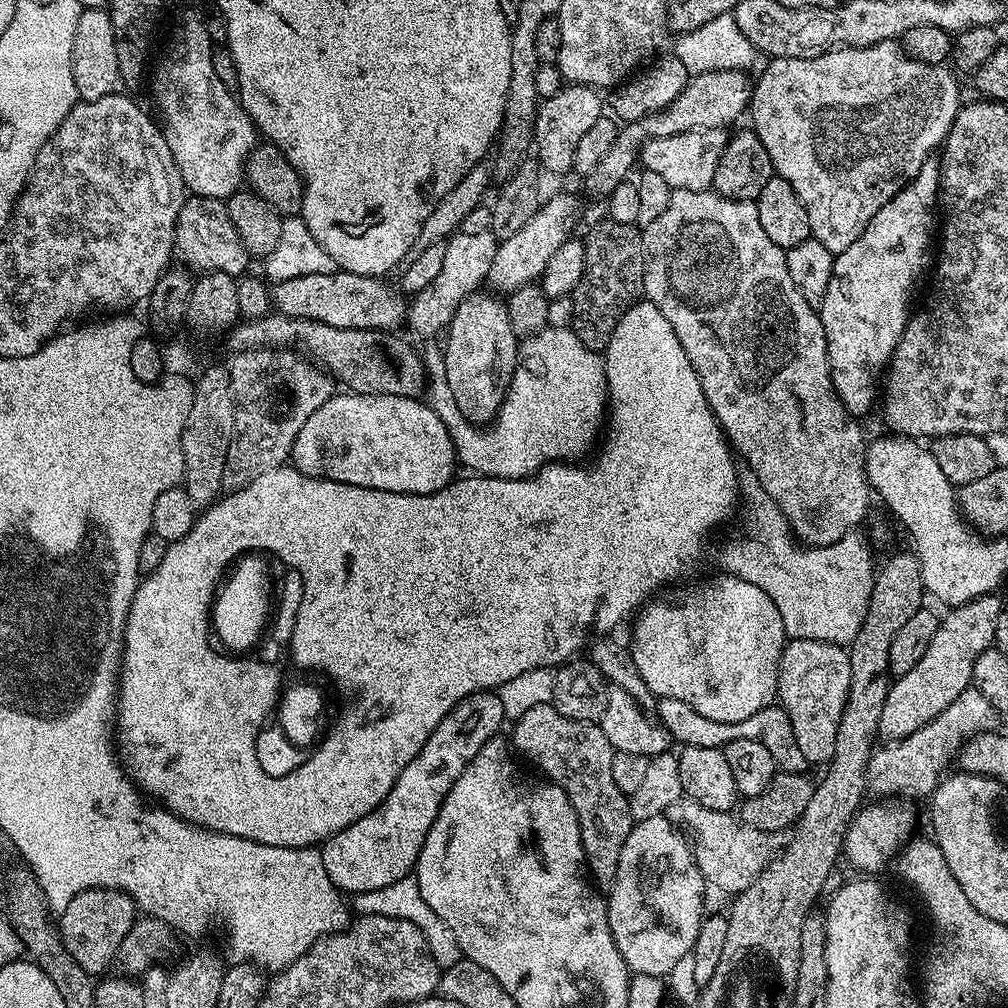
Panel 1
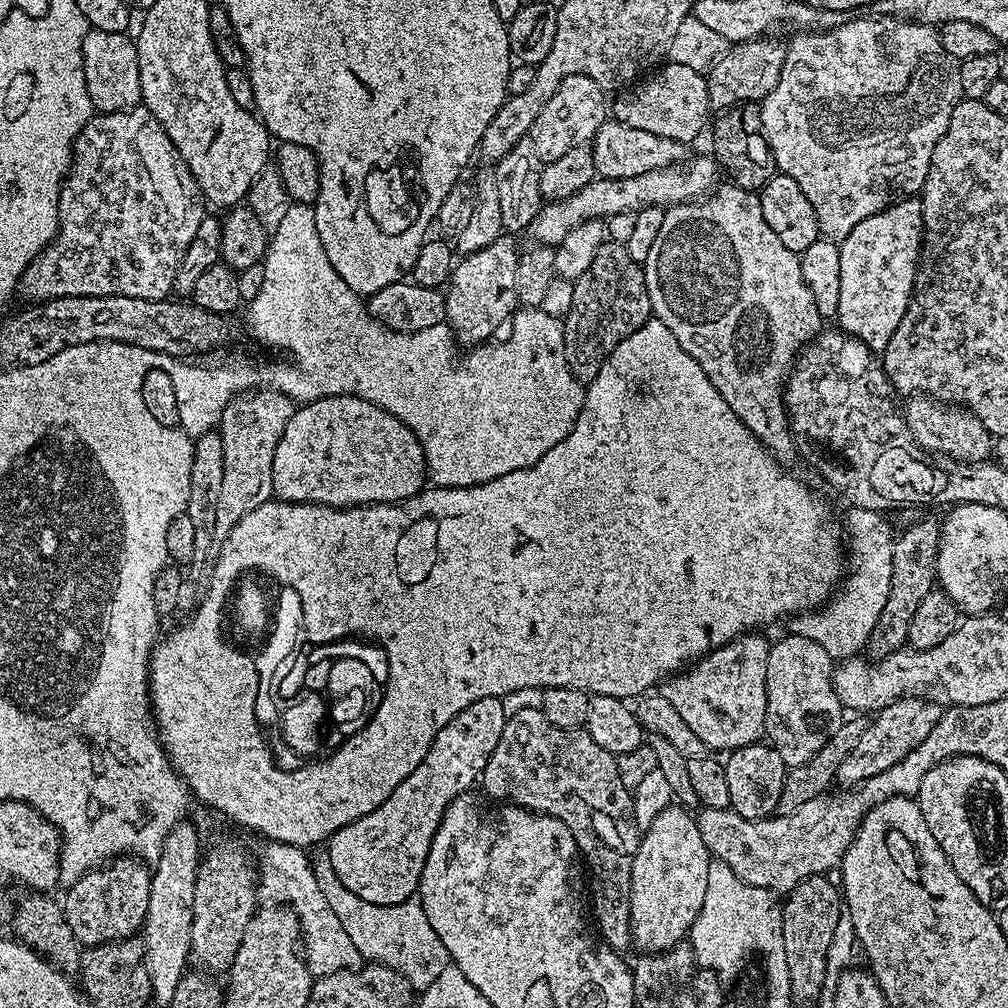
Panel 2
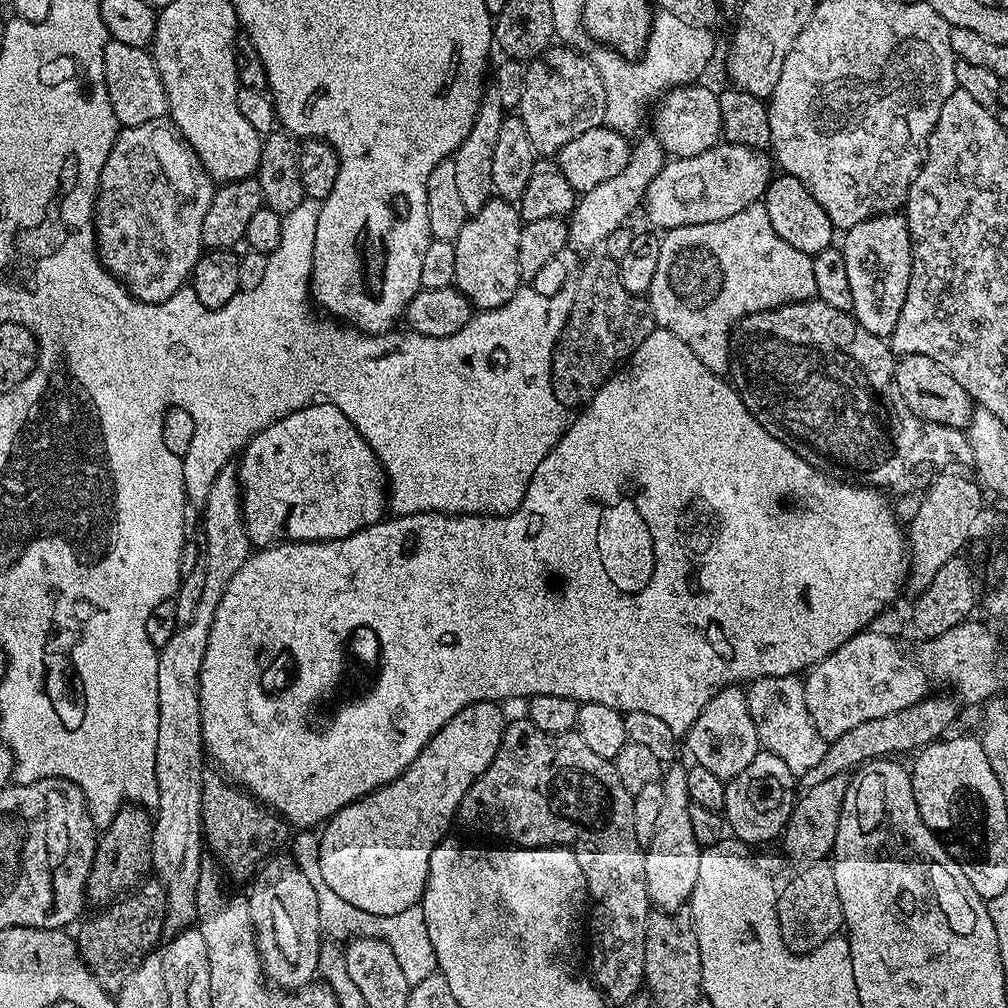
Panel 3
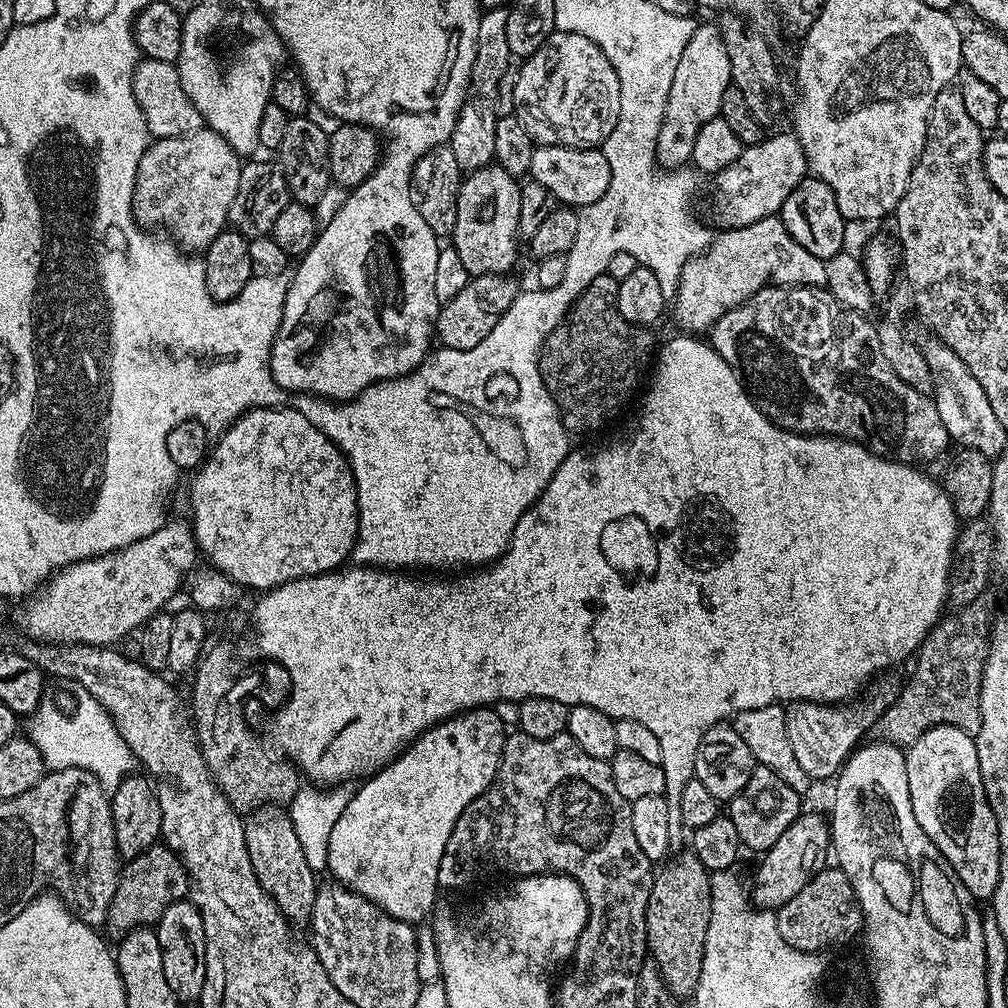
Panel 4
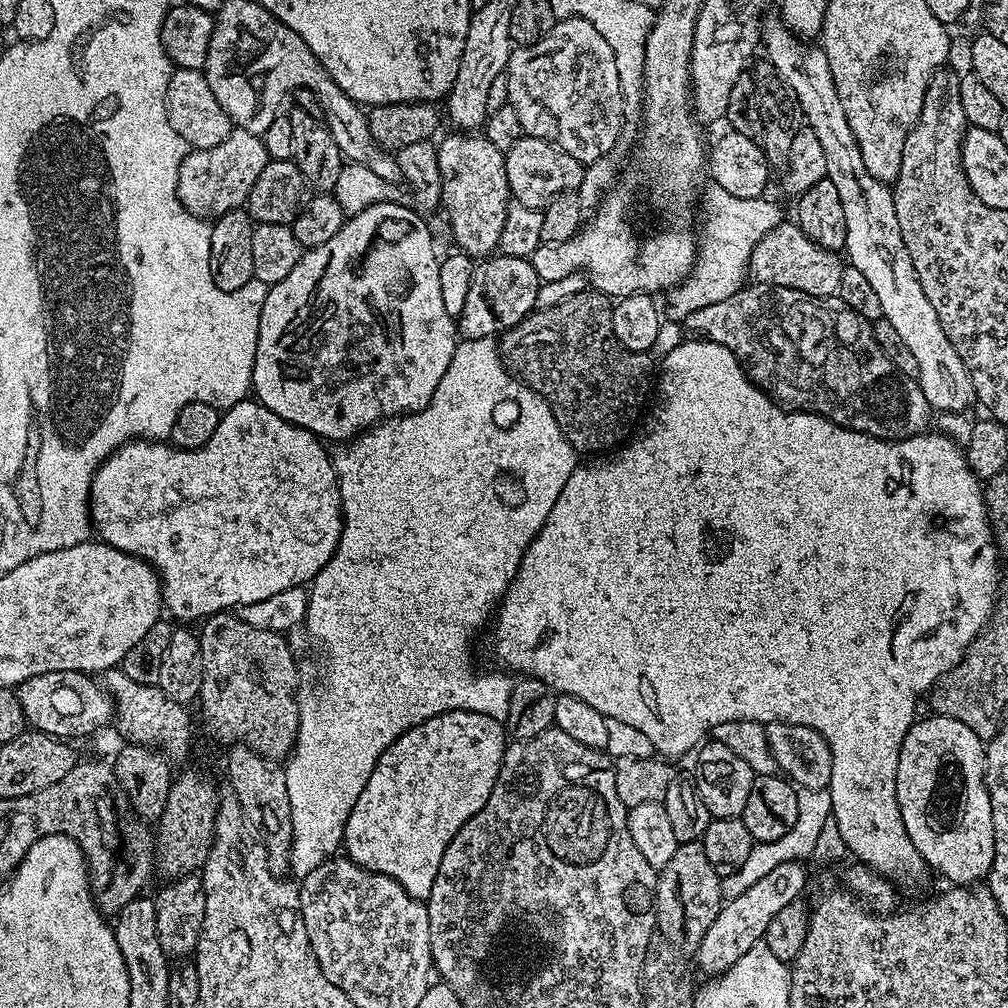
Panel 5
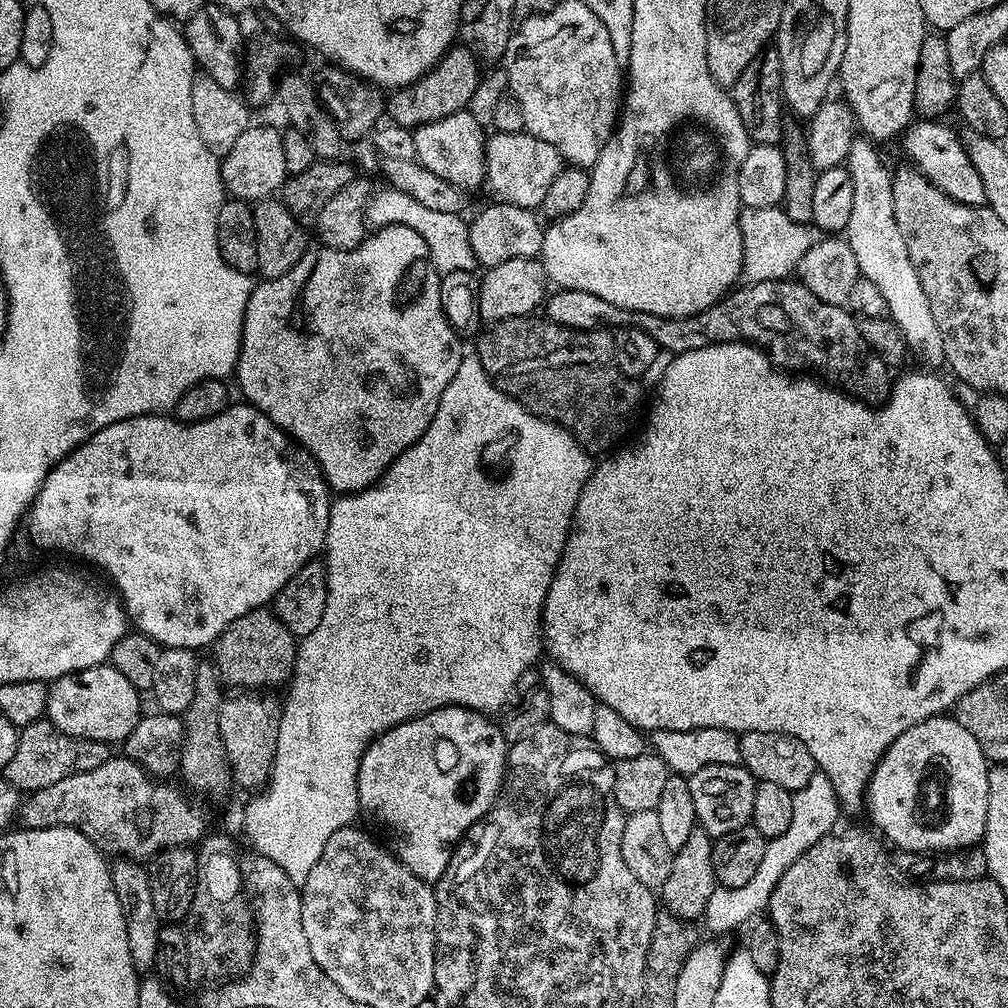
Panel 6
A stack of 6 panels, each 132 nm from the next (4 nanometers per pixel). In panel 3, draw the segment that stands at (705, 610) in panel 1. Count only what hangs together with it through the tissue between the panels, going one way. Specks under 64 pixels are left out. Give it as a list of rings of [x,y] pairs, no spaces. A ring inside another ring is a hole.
[[[740,686],[724,688],[710,698],[710,702],[698,714],[694,726],[686,733],[688,740],[688,752],[695,763],[706,766],[710,774],[718,774],[722,781],[730,781],[750,762],[756,753],[761,751],[760,739],[754,730],[754,722],[748,713],[748,698],[745,689]]]

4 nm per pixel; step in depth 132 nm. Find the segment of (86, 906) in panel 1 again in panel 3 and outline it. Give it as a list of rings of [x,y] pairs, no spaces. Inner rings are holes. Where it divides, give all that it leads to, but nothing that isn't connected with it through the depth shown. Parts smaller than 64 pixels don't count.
[[[128,806],[106,825],[105,832],[108,833],[105,836],[103,833],[96,841],[92,869],[84,884],[84,895],[87,903],[107,906],[121,894],[135,889],[149,875],[152,867],[153,823],[153,817],[147,807]]]

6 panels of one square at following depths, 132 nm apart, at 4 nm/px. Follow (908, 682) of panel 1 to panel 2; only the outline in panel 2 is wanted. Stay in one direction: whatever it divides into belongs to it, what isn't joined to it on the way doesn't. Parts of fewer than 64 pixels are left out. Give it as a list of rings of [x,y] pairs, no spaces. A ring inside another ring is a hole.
[[[903,696],[890,706],[881,708],[871,717],[866,734],[858,738],[854,750],[850,750],[842,766],[838,766],[835,783],[841,789],[851,790],[862,782],[874,778],[874,774],[882,774],[882,770],[890,770],[894,762],[902,762],[902,758],[906,758],[906,754],[910,754],[910,750],[914,750],[914,746],[919,746],[922,738],[926,738],[926,734],[934,730],[941,711],[941,705],[934,699],[919,696]]]

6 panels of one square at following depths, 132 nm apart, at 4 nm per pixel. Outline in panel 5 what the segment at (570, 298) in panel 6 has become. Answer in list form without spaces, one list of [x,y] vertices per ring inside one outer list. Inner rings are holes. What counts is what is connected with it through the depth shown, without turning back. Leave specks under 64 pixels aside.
[[[752,282],[747,286],[742,286],[734,294],[730,294],[730,298],[722,298],[722,302],[714,302],[714,306],[702,306],[702,310],[694,310],[694,314],[687,316],[682,324],[683,327],[688,327],[692,331],[689,333],[693,337],[726,346],[726,350],[730,350],[730,354],[734,354],[738,358],[748,379],[757,384],[768,397],[787,411],[813,412],[819,416],[825,416],[827,420],[833,420],[838,426],[861,432],[867,436],[876,436],[879,440],[905,440],[929,431],[928,419],[934,416],[934,409],[926,402],[926,394],[922,394],[919,383],[913,377],[904,376],[897,370],[894,362],[890,362],[888,355],[878,346],[872,333],[871,323],[863,320],[854,310],[850,310],[850,306],[846,306],[846,302],[842,302],[839,295],[811,296],[802,290],[794,290],[786,286]]]

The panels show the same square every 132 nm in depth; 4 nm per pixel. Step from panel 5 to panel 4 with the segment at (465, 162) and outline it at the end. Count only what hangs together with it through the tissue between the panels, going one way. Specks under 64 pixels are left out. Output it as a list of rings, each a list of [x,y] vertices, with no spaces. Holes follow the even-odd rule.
[[[493,162],[477,172],[467,173],[461,183],[456,203],[456,225],[450,237],[451,247],[458,250],[458,258],[466,265],[469,277],[499,276],[511,273],[516,264],[516,240],[520,236],[520,184],[517,177],[506,174],[499,164]]]

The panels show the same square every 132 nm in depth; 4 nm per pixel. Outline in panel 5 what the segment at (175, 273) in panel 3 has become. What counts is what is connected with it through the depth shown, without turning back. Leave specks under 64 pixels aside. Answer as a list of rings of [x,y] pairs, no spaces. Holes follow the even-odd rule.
[[[233,127],[232,134],[218,146],[189,151],[178,170],[178,198],[195,216],[215,218],[235,208],[244,208],[258,174],[268,165],[268,151],[263,139]]]

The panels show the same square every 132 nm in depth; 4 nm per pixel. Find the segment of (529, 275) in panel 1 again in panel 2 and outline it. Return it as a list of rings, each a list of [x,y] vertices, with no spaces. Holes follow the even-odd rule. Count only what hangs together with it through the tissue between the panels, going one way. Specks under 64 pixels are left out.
[[[711,155],[696,156],[692,161],[662,170],[646,170],[646,174],[634,174],[634,178],[597,178],[592,180],[578,194],[570,194],[565,200],[545,203],[539,214],[526,229],[535,243],[555,246],[578,226],[587,220],[604,220],[620,213],[637,213],[646,206],[667,209],[674,204],[685,204],[687,200],[699,200],[717,187],[722,169]]]

